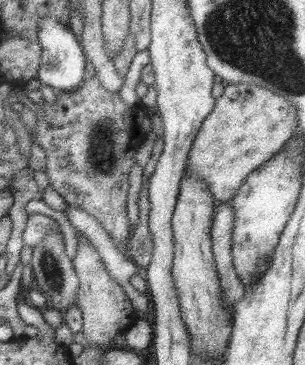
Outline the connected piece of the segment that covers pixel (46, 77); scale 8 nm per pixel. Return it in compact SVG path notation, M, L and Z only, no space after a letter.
M40 18L37 27L37 42L40 44L40 59L38 75L40 84L52 87L55 92L69 92L75 90L82 80L84 73L85 57L83 56L79 41L68 24L54 18Z

